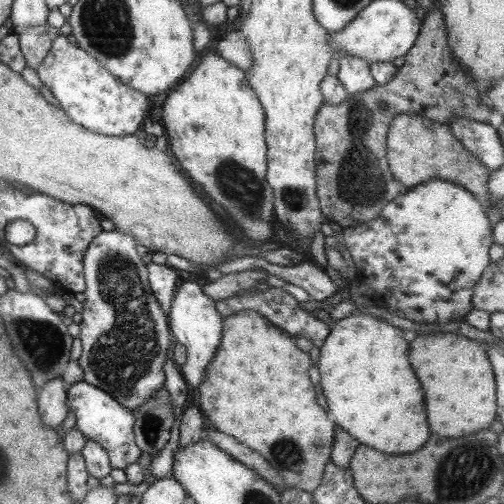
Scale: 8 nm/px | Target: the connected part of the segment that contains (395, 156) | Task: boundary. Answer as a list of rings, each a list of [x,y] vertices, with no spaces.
[[[413,112],[397,114],[389,124],[385,136],[385,158],[395,180],[406,188],[413,188],[427,180],[443,180],[465,188],[481,206],[487,207],[487,170],[449,130],[448,125],[431,122]]]

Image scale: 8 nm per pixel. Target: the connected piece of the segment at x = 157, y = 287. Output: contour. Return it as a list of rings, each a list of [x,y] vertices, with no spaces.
[[[152,262],[146,264],[146,271],[152,295],[155,297],[155,301],[161,305],[160,309],[167,315],[169,304],[173,300],[173,290],[176,288],[177,274],[173,268],[165,264],[159,265]]]

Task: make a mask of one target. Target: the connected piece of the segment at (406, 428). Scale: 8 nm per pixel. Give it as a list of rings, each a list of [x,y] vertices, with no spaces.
[[[354,312],[334,321],[319,347],[317,370],[335,424],[359,445],[387,455],[419,450],[427,436],[423,390],[407,362],[403,330],[369,313]]]

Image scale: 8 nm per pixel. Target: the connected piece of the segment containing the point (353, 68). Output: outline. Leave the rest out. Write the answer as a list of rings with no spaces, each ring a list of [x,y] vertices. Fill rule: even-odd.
[[[337,55],[336,58],[339,59],[339,69],[335,76],[348,94],[367,92],[373,88],[374,80],[367,63],[349,56]]]

